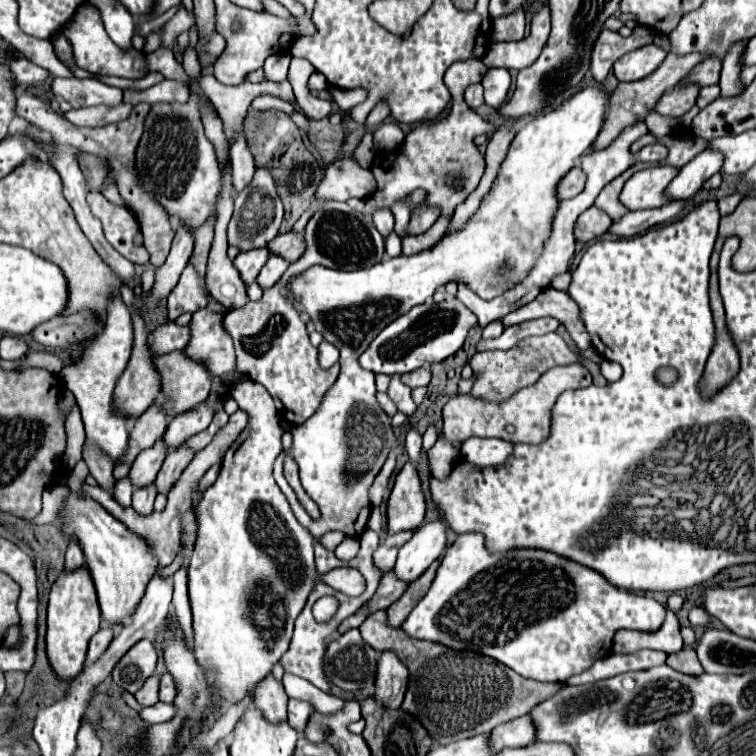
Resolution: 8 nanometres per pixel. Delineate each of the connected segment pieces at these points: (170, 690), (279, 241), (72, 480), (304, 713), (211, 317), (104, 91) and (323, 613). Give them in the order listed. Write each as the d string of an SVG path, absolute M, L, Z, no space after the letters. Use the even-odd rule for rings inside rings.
M162 674L160 676L160 690L158 690L158 698L160 702L172 702L176 696L176 688L172 684L172 676Z
M294 232L280 234L280 236L276 236L276 240L272 240L272 244L268 244L268 250L270 250L270 254L276 254L288 262L294 262L304 252L304 236L294 234Z
M81 459L75 467L70 471L68 487L73 492L78 492L78 494L84 494L82 482L85 481L89 474L89 469L86 462Z
M290 698L290 700L288 700L288 722L290 722L292 728L296 728L300 734L304 732L310 714L312 714L312 706L310 706L308 702L296 700L296 698Z
M210 302L206 308L192 314L190 342L184 348L186 356L200 362L208 372L220 376L234 370L234 346L228 332L220 324L226 308L218 302Z
M54 78L52 80L52 92L56 98L66 100L72 104L72 108L84 108L84 106L116 106L120 104L122 90L102 84L96 78Z
M324 596L314 604L314 618L318 622L326 622L326 620L330 620L334 616L336 608L338 608L338 600L332 598L332 596Z

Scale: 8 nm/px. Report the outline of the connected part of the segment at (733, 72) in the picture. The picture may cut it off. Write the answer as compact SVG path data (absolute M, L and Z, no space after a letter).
M748 40L732 44L732 48L726 52L726 56L722 60L722 69L718 83L720 90L722 90L720 92L722 98L738 96L744 90L744 84L740 80L740 72L742 72L744 66L740 62L742 62L742 54L746 50L746 44L748 44Z

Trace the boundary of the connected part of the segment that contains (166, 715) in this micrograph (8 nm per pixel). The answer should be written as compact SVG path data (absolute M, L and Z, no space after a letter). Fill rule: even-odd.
M154 704L150 708L144 708L140 712L140 718L146 722L146 724L160 724L160 722L166 722L166 720L172 720L172 716L176 714L176 708L174 704Z

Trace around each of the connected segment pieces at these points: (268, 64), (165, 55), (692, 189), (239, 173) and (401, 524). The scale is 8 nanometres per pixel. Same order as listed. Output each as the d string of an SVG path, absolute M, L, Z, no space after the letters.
M274 54L268 56L264 62L264 76L266 80L274 80L280 82L282 78L286 78L286 68L290 64L290 54Z
M158 48L152 54L146 54L150 72L162 72L166 78L172 80L180 80L184 84L188 84L188 74L184 72L184 68L174 60L174 54L170 48Z
M706 148L704 152L696 154L688 164L680 168L676 178L668 186L668 196L676 200L686 200L696 194L702 184L716 172L720 172L724 156L718 150Z
M240 134L236 144L230 148L230 158L232 158L232 182L234 182L234 190L242 192L254 176L254 160L252 154L248 150L248 144L244 140L244 136Z
M404 468L398 472L394 480L394 488L390 492L388 504L386 504L386 528L388 534L396 534L402 530L416 530L426 512L424 494L420 488L418 472Z

